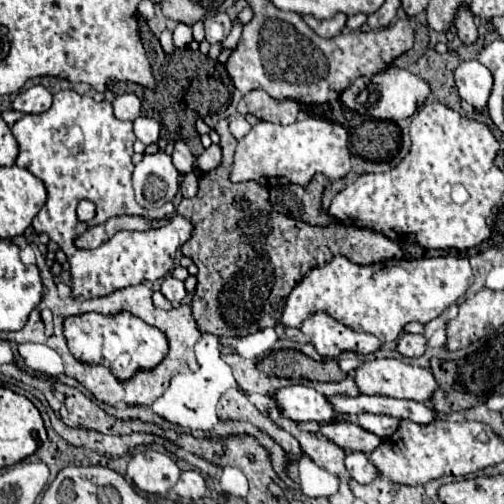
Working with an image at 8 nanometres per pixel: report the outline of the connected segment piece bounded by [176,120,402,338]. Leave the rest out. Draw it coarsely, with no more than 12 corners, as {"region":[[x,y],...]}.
{"region":[[222,164],[176,212],[194,224],[200,332],[280,322],[296,282],[342,254],[402,258],[400,244],[276,212]]}

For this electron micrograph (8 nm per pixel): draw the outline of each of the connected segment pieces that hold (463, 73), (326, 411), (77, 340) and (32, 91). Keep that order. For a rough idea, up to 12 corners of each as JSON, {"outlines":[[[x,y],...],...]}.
{"outlines":[[[478,60],[456,68],[460,98],[486,112],[492,74]],[[310,386],[278,388],[280,416],[332,422],[334,410]],[[130,312],[64,318],[82,364],[120,382],[156,368],[166,334]],[[40,84],[20,92],[12,108],[40,114],[52,106],[52,94]]]}

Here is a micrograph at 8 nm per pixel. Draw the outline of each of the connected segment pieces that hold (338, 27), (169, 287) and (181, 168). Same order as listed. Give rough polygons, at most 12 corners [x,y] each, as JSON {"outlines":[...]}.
{"outlines":[[[304,16],[304,22],[322,38],[334,38],[346,26],[346,16],[328,20]],[[168,276],[160,292],[178,306],[186,298],[184,282]],[[182,140],[174,144],[172,162],[180,174],[194,170],[194,156]]]}

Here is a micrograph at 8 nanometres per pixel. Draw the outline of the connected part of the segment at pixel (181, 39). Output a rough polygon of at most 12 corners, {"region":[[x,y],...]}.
{"region":[[178,24],[174,30],[176,48],[192,42],[192,28]]}

